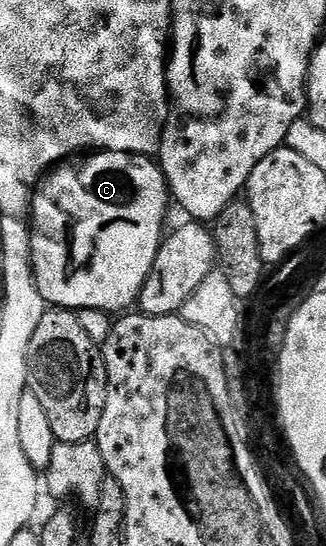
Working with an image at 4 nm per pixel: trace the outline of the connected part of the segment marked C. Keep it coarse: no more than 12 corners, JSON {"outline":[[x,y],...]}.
{"outline":[[98,151],[33,192],[46,304],[128,312],[167,231],[160,162]]}

